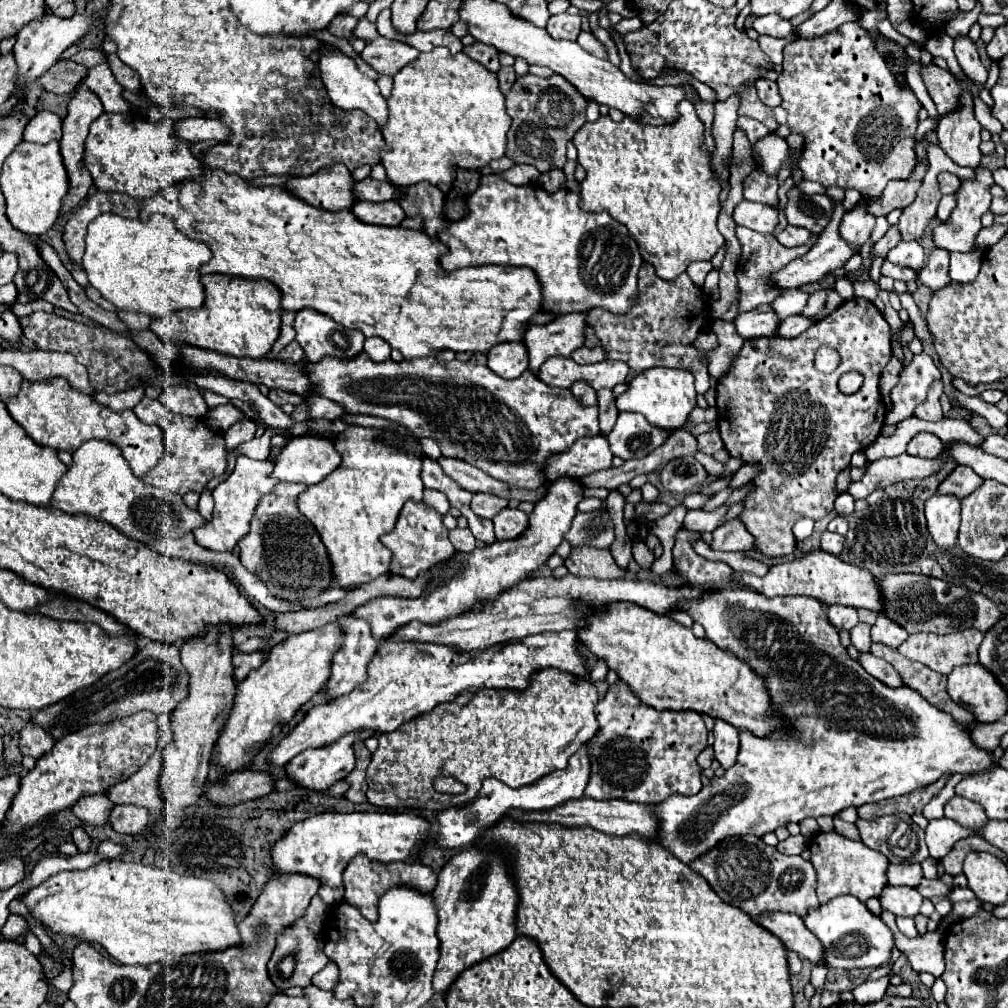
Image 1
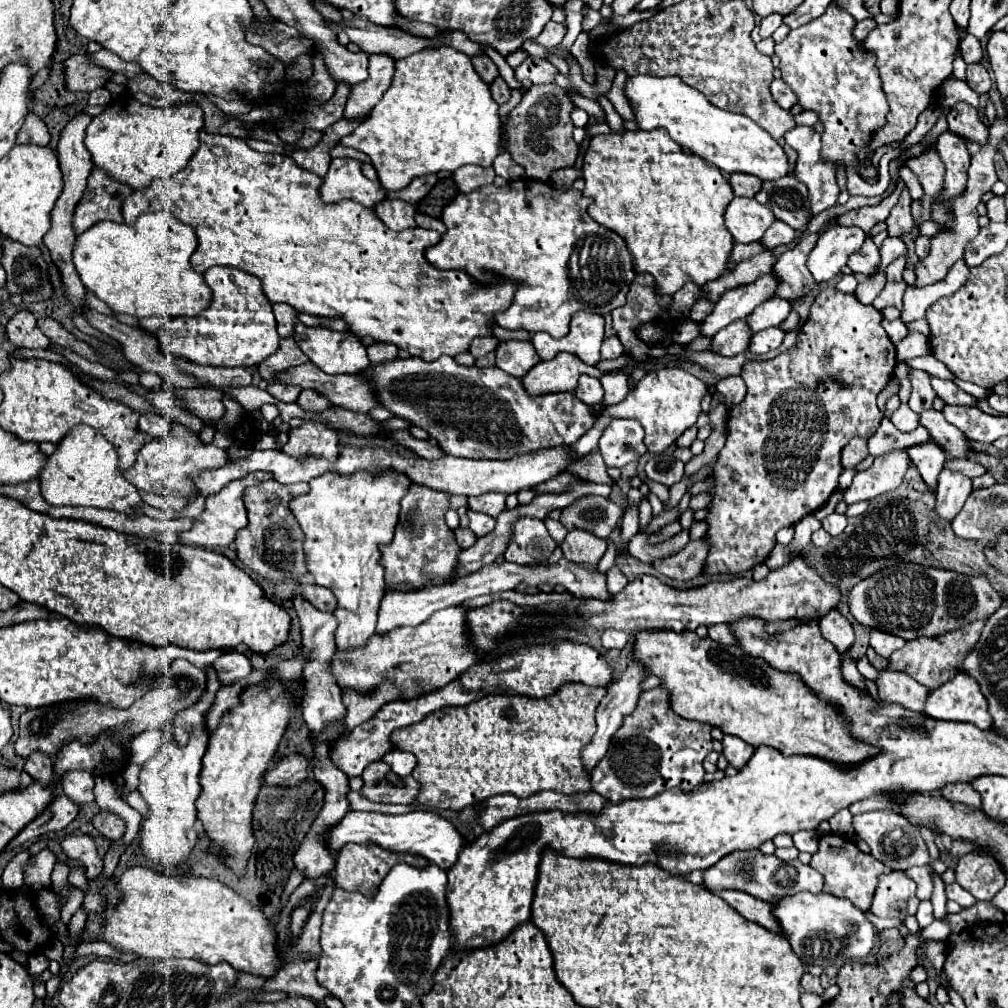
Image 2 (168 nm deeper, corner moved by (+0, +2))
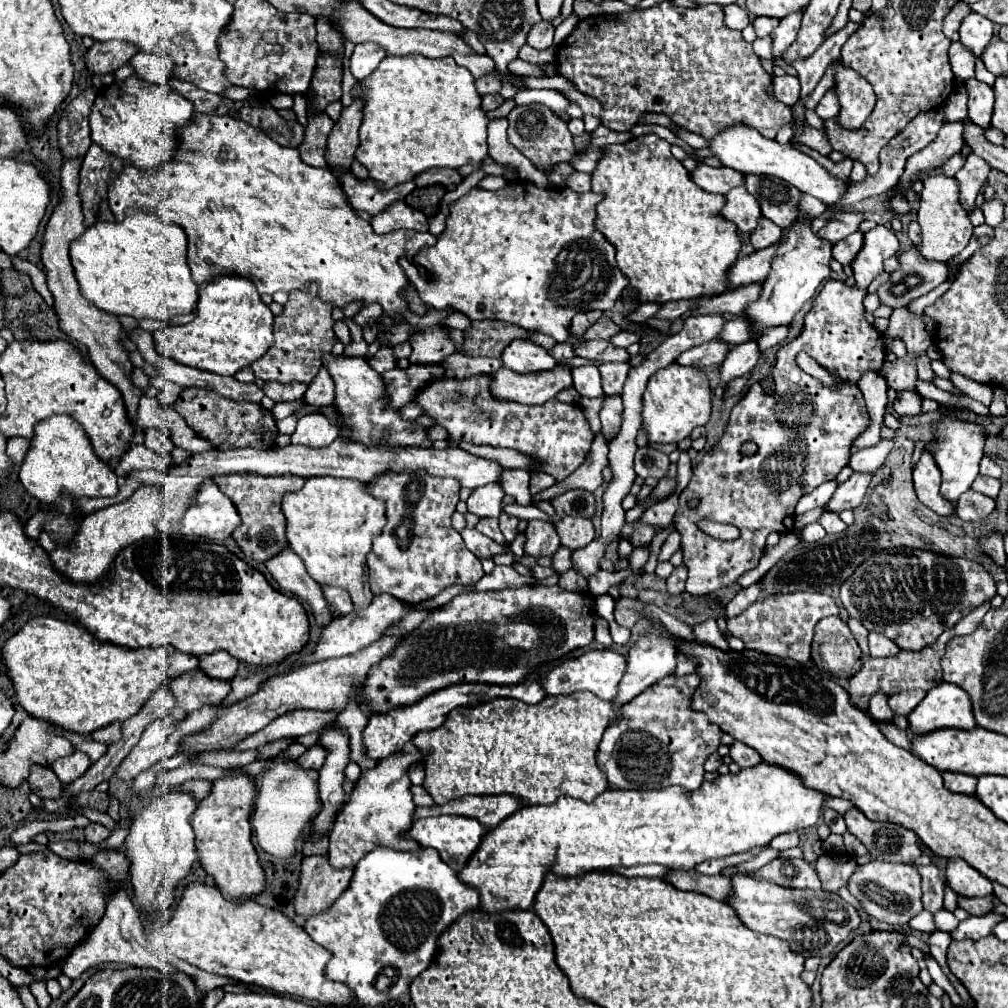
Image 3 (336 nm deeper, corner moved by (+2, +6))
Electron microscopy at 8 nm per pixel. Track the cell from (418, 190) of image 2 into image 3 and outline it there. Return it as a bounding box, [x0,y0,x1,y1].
[415,168,463,186]

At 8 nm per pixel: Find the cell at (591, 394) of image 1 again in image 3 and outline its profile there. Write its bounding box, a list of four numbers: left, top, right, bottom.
[571,364,603,398]

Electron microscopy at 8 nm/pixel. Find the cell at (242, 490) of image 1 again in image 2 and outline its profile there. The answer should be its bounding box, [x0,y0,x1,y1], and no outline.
[179,472,271,550]

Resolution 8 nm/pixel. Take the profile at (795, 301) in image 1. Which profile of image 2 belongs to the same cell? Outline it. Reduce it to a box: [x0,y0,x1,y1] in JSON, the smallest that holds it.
[747,298,793,332]

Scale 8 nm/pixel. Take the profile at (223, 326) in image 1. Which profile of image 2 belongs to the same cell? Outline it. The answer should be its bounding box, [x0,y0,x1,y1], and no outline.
[156,266,277,368]

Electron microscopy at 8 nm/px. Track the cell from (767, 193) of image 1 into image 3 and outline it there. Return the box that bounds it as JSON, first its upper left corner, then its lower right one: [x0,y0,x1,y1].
[691,164,743,194]

